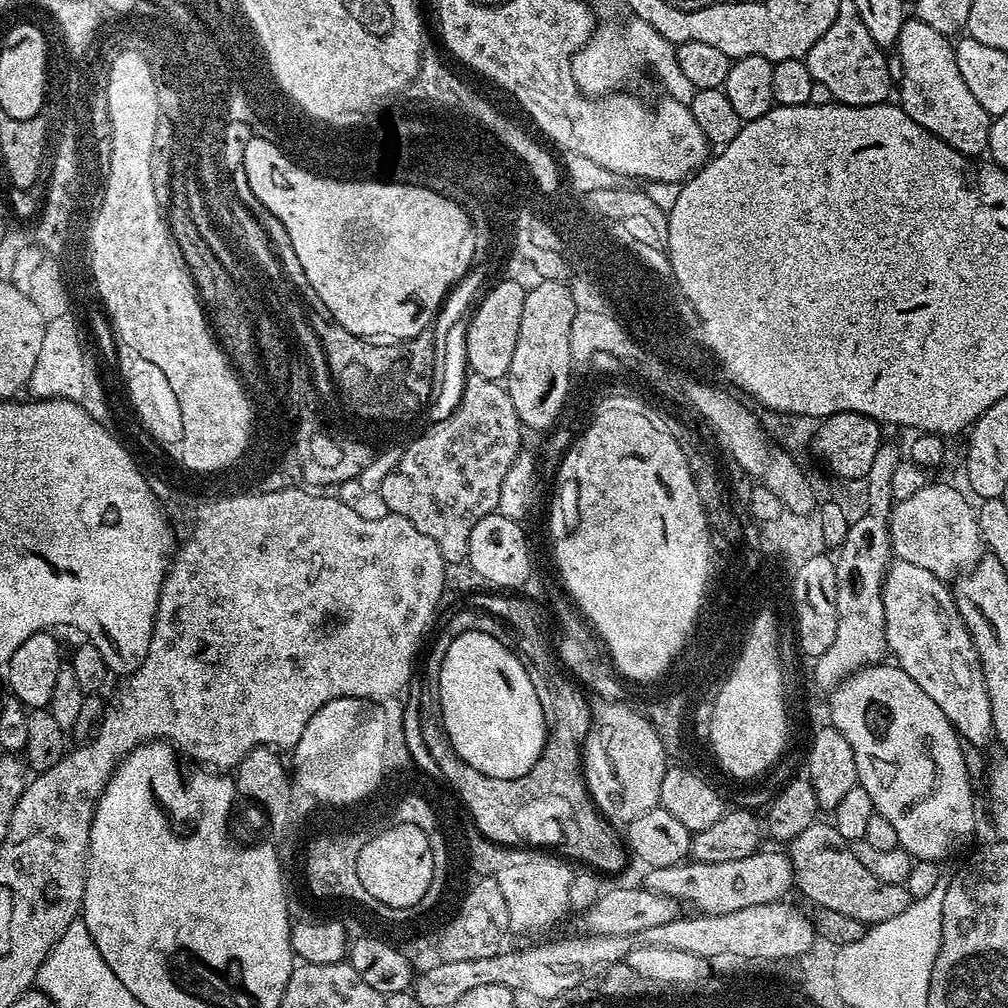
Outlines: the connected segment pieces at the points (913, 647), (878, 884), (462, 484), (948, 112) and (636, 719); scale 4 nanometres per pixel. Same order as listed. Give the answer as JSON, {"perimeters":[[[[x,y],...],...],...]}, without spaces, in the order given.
{"perimeters":[[[[893,559],[883,584],[885,642],[887,651],[896,655],[895,663],[938,702],[938,710],[946,714],[957,733],[965,741],[980,740],[983,736],[991,737],[994,732],[984,669],[947,586],[930,570]]],[[[814,822],[806,826],[806,830],[802,830],[802,834],[795,836],[786,848],[786,855],[792,862],[792,875],[798,892],[800,888],[801,894],[806,899],[813,900],[818,908],[838,910],[838,914],[846,914],[846,918],[854,918],[866,926],[881,924],[890,918],[895,918],[898,914],[902,914],[902,910],[912,905],[914,897],[909,894],[905,885],[882,882],[881,879],[876,878],[870,870],[866,870],[866,867],[858,862],[850,848],[845,846],[846,841],[842,838],[842,834],[838,834],[835,823],[820,823]]],[[[477,372],[465,375],[460,404],[444,415],[417,440],[410,441],[408,449],[405,447],[401,451],[394,470],[382,478],[378,495],[391,515],[406,517],[410,523],[418,526],[418,530],[422,530],[422,534],[426,534],[426,538],[434,538],[434,546],[438,546],[445,564],[449,564],[467,560],[470,534],[474,526],[478,526],[482,518],[497,511],[502,482],[522,447],[522,425],[505,385],[498,380],[482,378],[482,374]]],[[[905,19],[894,45],[894,52],[900,55],[898,103],[906,115],[918,122],[918,126],[930,130],[951,148],[958,149],[963,156],[979,157],[979,152],[988,152],[994,117],[982,110],[981,103],[974,98],[974,93],[962,79],[953,41],[934,30],[934,26],[927,24],[924,19],[915,19]]],[[[608,702],[598,718],[592,718],[592,725],[582,745],[582,771],[588,793],[605,821],[616,826],[627,826],[642,814],[652,811],[659,805],[662,778],[670,767],[664,755],[662,741],[654,726],[643,711],[635,712],[628,702]]]]}

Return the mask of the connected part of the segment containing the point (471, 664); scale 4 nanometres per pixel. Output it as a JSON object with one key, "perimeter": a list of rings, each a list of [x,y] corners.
{"perimeter":[[[473,630],[450,642],[438,669],[438,703],[448,744],[461,760],[474,766],[474,770],[499,780],[517,780],[527,774],[534,762],[538,762],[546,739],[540,694],[534,690],[534,682],[530,682],[530,674],[526,674],[519,655],[510,649],[490,634]]]}

